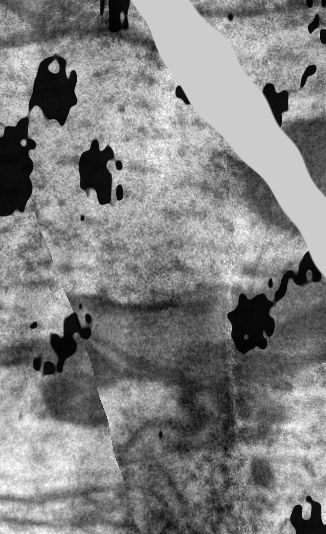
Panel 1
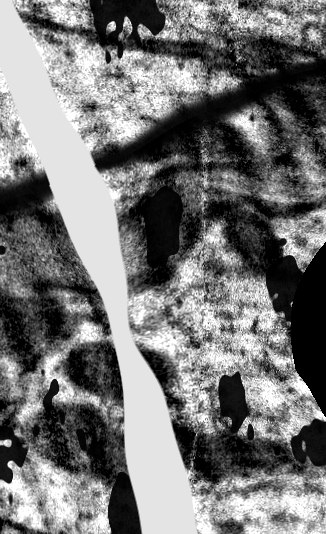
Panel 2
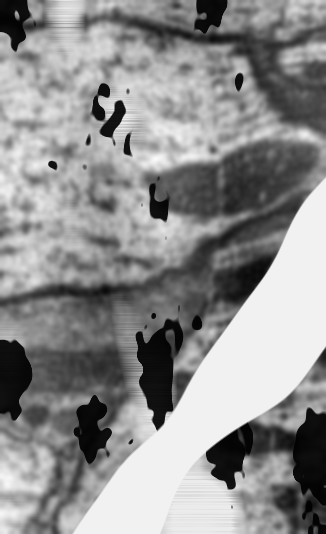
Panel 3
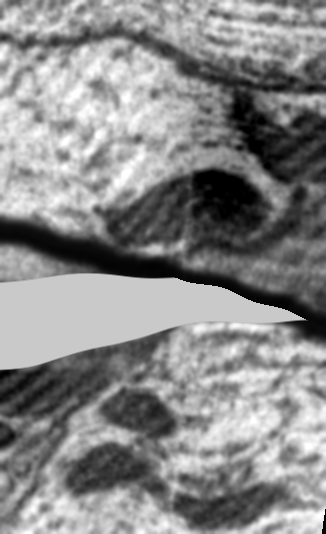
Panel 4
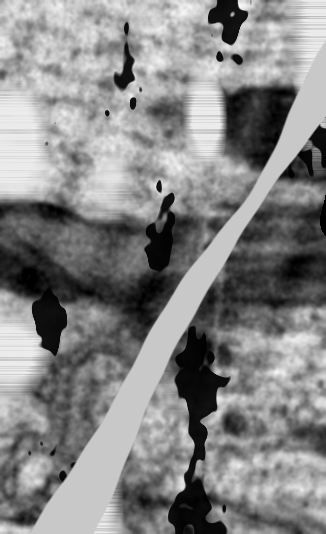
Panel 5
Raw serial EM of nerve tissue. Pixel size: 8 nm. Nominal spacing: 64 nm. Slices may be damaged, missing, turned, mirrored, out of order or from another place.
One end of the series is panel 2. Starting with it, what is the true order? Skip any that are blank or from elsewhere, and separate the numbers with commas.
2, 4, 3, 5, 1

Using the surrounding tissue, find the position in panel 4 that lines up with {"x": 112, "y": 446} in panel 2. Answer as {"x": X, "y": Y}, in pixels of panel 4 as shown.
{"x": 138, "y": 467}

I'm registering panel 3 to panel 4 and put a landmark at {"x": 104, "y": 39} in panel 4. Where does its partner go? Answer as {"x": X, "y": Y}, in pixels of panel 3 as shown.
{"x": 89, "y": 27}

